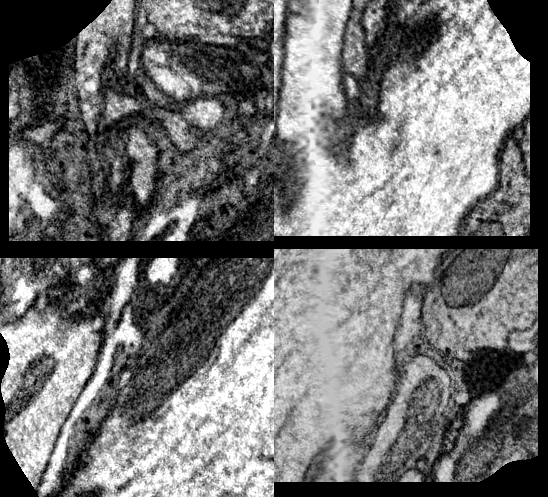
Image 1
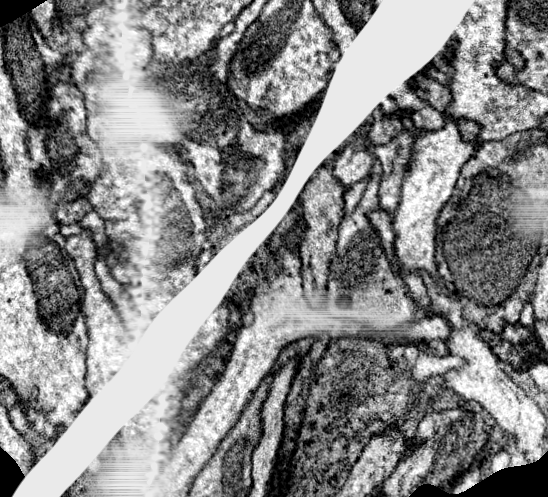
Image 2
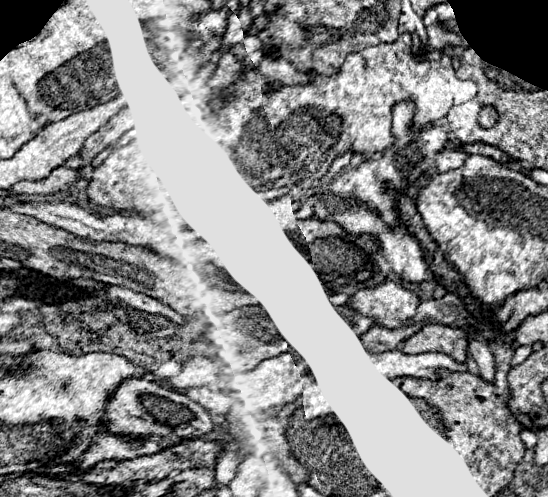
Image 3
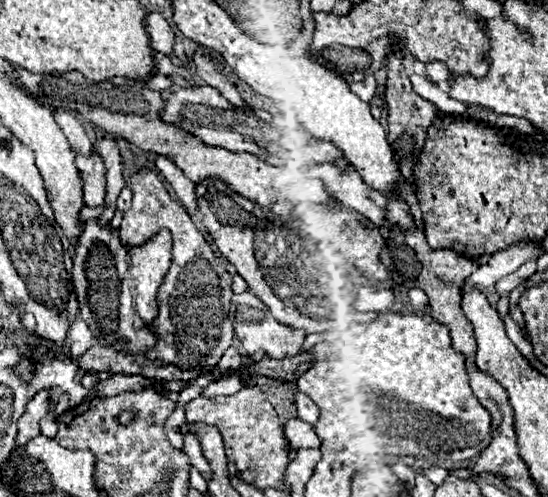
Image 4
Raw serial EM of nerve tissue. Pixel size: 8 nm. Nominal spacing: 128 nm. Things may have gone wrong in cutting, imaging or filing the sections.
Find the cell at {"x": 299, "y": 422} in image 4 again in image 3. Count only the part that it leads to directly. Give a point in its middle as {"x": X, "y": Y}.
{"x": 485, "y": 149}

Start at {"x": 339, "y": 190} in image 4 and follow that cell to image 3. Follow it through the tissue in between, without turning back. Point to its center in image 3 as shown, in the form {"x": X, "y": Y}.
{"x": 381, "y": 338}

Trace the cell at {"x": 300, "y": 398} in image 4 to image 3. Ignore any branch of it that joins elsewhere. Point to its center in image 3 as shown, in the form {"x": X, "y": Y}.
{"x": 453, "y": 159}

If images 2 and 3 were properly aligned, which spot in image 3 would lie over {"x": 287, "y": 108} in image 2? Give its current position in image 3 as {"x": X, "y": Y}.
{"x": 443, "y": 241}

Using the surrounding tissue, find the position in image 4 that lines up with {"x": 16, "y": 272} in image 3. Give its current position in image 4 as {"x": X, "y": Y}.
{"x": 121, "y": 69}

